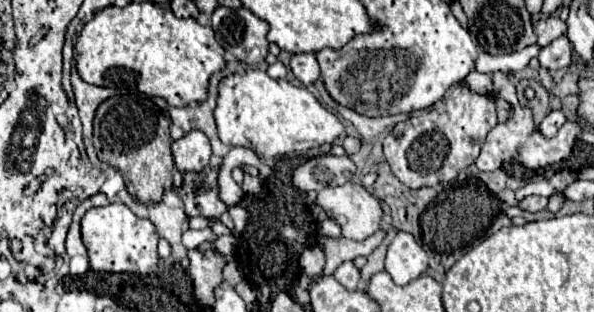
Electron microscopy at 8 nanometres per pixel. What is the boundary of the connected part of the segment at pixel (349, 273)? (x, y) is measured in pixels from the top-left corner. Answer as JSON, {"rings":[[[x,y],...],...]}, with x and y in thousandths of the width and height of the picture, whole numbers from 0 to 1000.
{"rings":[[[581,837],[581,843],[574,843],[571,856],[567,856],[567,869],[561,875],[561,888],[581,920],[581,926],[601,926],[601,913],[604,913],[604,862],[598,856],[598,843],[594,837]]]}

